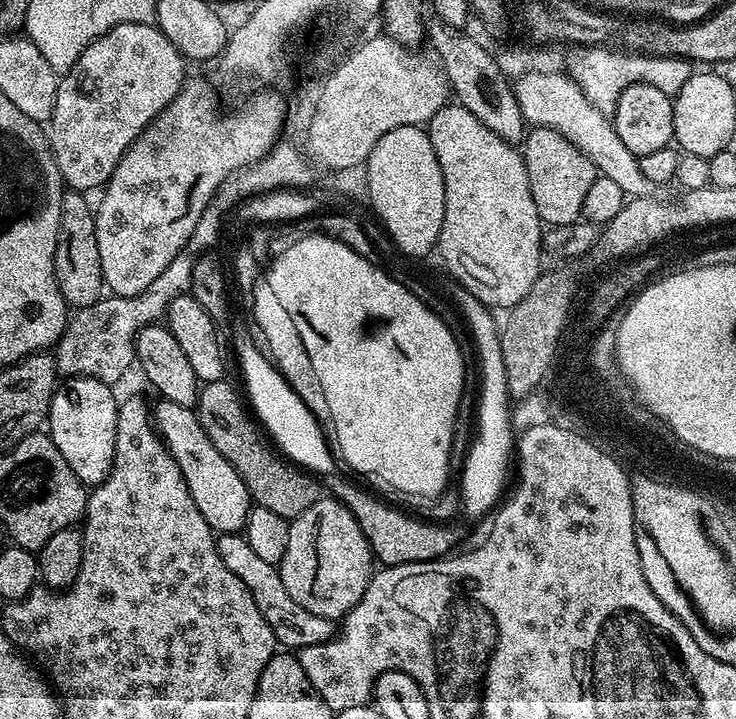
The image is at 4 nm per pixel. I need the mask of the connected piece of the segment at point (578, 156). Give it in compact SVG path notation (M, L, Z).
M533 127L525 135L522 141L522 155L526 174L530 178L530 194L534 194L534 206L538 206L538 214L545 225L555 226L558 224L573 224L581 219L582 198L586 198L586 190L597 178L597 170L587 157L583 155L562 134L558 134L552 128Z

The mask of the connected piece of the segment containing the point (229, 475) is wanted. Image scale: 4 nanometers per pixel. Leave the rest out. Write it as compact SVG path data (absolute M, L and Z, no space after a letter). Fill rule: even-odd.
M160 398L154 404L154 427L160 433L161 440L170 450L174 462L178 462L178 470L182 470L182 478L190 490L190 498L194 498L194 506L202 510L202 518L217 534L243 533L248 512L252 507L252 496L246 490L246 482L238 478L238 470L218 454L214 442L206 438L206 430L202 430L202 422L196 416L195 408L178 406L178 402Z

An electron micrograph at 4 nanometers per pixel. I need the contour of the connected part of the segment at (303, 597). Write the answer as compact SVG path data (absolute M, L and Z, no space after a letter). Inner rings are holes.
M331 494L321 495L299 518L289 523L290 539L286 554L278 565L286 594L306 606L310 614L318 614L333 622L348 615L366 594L366 586L374 575L374 557L362 526L348 507Z

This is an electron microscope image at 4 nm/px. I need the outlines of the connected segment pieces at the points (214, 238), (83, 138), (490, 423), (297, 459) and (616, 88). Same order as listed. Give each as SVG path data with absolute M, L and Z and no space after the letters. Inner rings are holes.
M277 142L261 160L238 169L222 182L216 192L215 202L209 204L194 234L188 239L187 250L180 252L178 258L174 258L174 262L170 262L170 266L162 270L162 274L158 274L158 278L154 278L146 290L142 290L142 294L108 294L90 306L75 309L67 328L54 345L56 370L61 377L89 376L98 378L103 384L119 385L119 380L134 368L137 332L148 324L157 323L167 313L168 303L191 289L197 254L211 253L212 247L219 242L220 227L224 224L224 208L235 209L237 205L260 193L280 189L307 189L313 183L313 161L301 149L300 153L294 145L284 143Z
M155 23L119 24L82 50L74 66L59 77L53 114L46 128L52 156L69 189L85 194L91 193L91 188L103 189L122 154L126 154L128 147L140 137L152 119L179 94L180 87L186 82L184 67L184 55Z
M457 287L455 307L462 317L463 323L468 324L471 343L474 345L475 355L478 357L478 367L480 366L480 405L479 402L474 408L474 435L471 437L468 446L468 455L465 458L464 469L460 480L460 507L463 515L468 515L472 520L480 520L484 515L487 517L501 503L505 495L504 483L508 480L508 463L514 460L514 432L512 436L512 412L508 409L510 397L506 386L506 366L502 366L502 346L500 345L500 328L498 320L494 317L493 309L487 304L483 304L474 294L470 294L466 289Z
M240 336L236 340L236 356L240 359L240 372L244 375L243 391L246 393L247 403L257 420L260 421L265 432L268 433L273 445L293 464L321 477L327 478L337 471L338 461L331 452L328 451L328 438L324 435L324 430L320 426L320 421L316 415L306 407L302 398L290 387L282 375L272 363L271 359L263 351L259 352L246 337Z
M576 46L568 56L567 75L580 87L582 94L597 108L603 116L611 117L614 106L631 84L649 84L658 86L658 90L675 94L692 76L694 68L687 60L678 60L674 56L645 56L638 52L617 50L612 46Z

